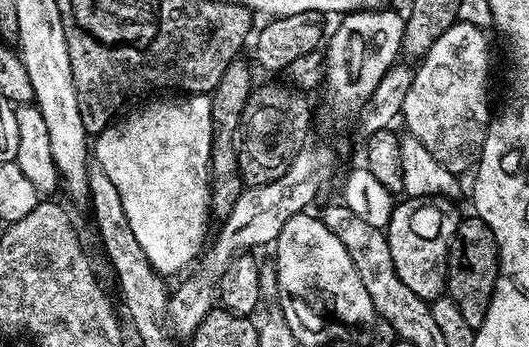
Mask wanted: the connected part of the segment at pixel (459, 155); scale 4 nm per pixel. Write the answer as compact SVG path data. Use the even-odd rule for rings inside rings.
M456 22L445 33L435 38L434 44L421 57L413 73L413 81L407 90L400 112L405 120L408 135L431 150L431 154L447 170L461 174L465 167L474 163L475 157L484 145L487 125L485 114L485 83L489 80L489 44L485 36L473 24Z

